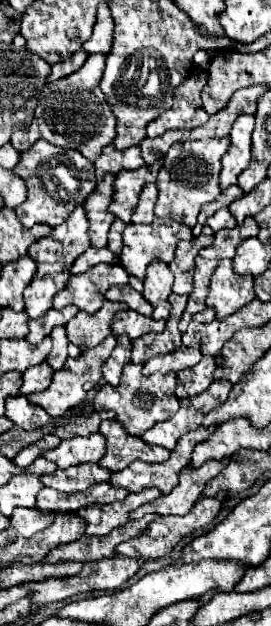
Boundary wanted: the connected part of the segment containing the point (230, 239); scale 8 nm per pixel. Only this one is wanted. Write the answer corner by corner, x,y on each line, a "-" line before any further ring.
239,226
225,228
225,230
215,232
215,244
209,246
209,248
203,248
199,254
203,258
215,258
215,260
233,258
235,256
235,248
239,246
239,242
241,242

